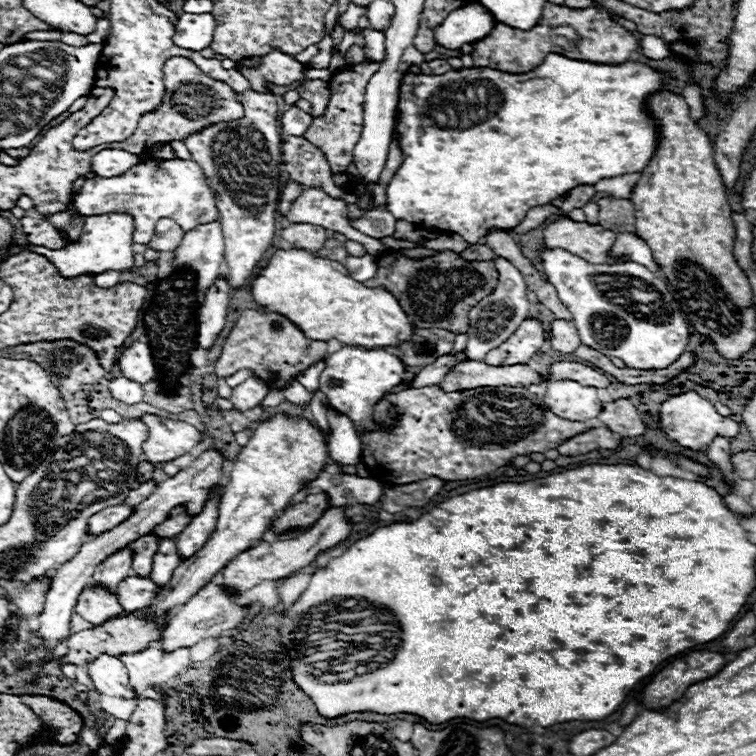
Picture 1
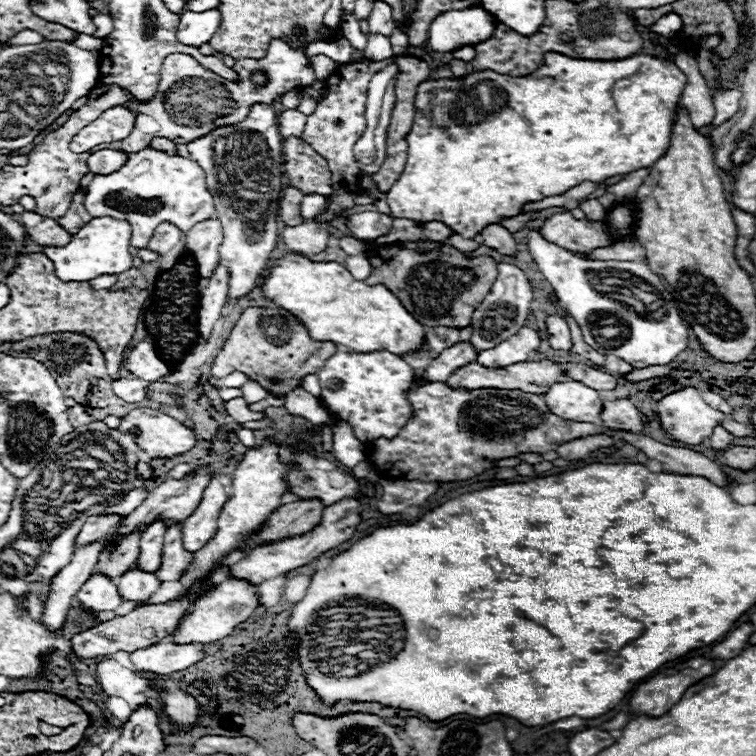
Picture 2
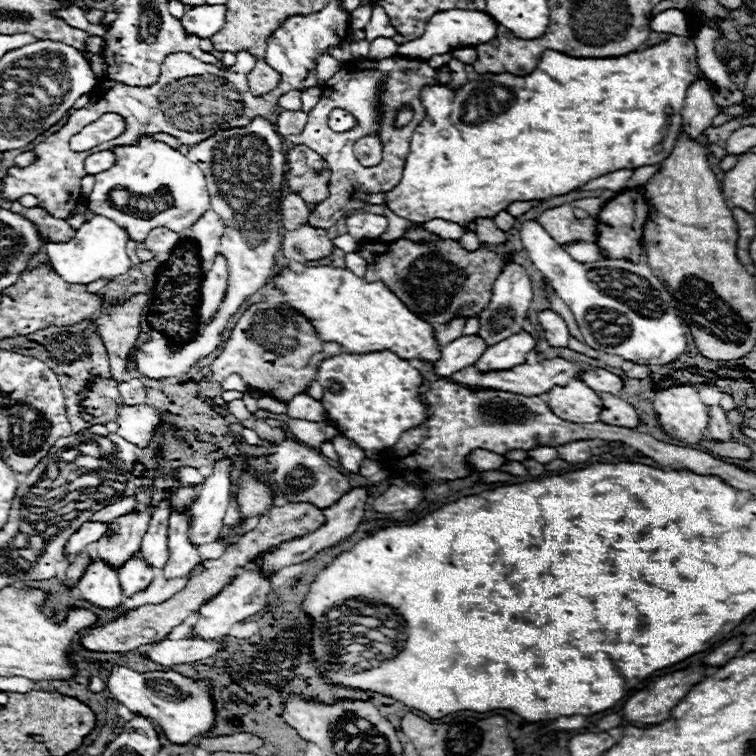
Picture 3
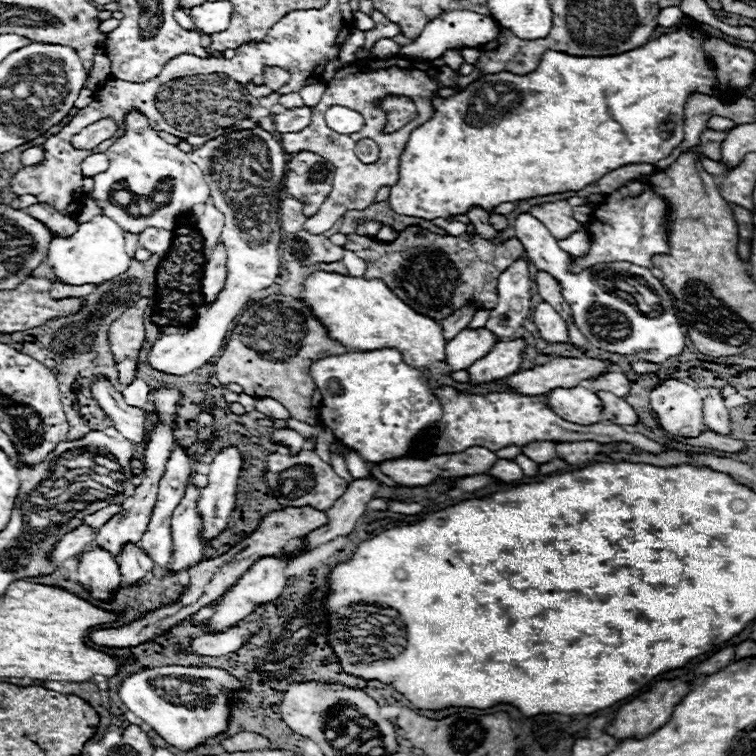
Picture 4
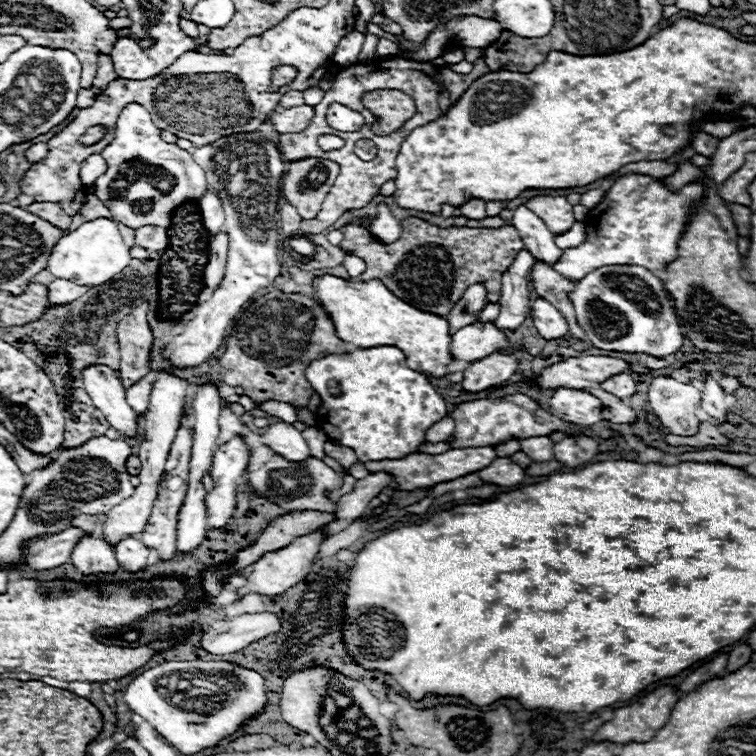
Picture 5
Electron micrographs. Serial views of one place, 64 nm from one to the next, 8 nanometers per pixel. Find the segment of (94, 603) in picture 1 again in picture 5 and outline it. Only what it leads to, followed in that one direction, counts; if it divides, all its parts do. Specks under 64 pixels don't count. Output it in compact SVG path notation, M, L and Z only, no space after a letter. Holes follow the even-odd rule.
M82 534L80 542L74 546L70 560L84 574L112 574L118 570L114 548L104 538L94 538L90 534Z

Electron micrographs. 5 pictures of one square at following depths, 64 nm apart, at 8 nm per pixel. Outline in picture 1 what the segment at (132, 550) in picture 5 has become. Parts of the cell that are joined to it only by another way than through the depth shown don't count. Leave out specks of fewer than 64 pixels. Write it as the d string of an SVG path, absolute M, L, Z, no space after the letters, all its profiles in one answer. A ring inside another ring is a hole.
M126 576L118 584L118 602L126 614L144 610L150 606L158 588L160 586L154 584L150 576Z

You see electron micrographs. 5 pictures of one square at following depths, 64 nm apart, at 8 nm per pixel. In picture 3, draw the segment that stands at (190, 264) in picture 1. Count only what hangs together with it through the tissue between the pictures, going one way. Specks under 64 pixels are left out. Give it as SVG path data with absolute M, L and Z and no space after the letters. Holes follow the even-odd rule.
M206 210L202 214L202 218L190 226L188 234L190 234L190 238L194 238L198 242L202 272L206 272L206 268L214 260L214 254L218 252L218 246L220 246L222 232L224 232L224 222L214 210Z

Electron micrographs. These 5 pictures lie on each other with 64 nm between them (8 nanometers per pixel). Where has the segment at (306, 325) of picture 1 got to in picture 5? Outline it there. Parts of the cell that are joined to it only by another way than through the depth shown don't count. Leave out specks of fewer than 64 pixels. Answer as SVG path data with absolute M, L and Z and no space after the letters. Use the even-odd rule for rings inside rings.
M326 274L322 278L316 278L314 292L316 292L318 300L326 306L326 310L330 310L330 314L334 314L334 324L338 326L338 336L342 336L344 342L350 342L356 348L362 348L362 346L398 346L400 350L404 350L406 362L408 362L410 368L424 372L424 374L430 374L434 378L446 378L448 376L448 366L454 362L454 358L450 354L452 336L450 336L450 330L448 330L446 318L430 314L430 312L422 312L422 310L402 302L380 280L348 282L348 280Z

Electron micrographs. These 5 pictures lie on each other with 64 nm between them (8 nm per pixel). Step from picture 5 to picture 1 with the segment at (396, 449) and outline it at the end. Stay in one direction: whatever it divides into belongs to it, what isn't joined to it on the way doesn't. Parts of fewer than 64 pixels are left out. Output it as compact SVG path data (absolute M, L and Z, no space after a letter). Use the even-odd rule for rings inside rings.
M342 346L338 352L330 354L326 358L326 368L320 374L320 392L326 394L328 404L338 410L340 414L348 416L354 422L354 428L358 432L372 432L376 428L374 422L374 406L392 394L398 386L402 386L406 380L406 364L386 352L384 348L364 350L356 346Z

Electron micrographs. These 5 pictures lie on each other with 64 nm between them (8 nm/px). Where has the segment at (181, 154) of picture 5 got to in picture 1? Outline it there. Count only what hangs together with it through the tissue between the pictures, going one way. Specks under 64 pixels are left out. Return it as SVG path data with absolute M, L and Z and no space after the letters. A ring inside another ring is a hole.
M142 154L142 162L134 164L130 170L126 170L120 176L112 176L112 178L92 178L84 182L82 190L92 190L92 192L80 192L74 202L80 214L84 216L94 216L94 214L106 214L106 212L126 212L134 218L134 244L148 244L148 238L154 236L154 226L160 218L172 218L174 222L178 222L178 226L182 226L185 231L191 230L198 224L204 222L214 222L218 220L218 208L212 196L212 190L206 184L204 172L202 168L192 162L192 160L158 160L150 154Z

